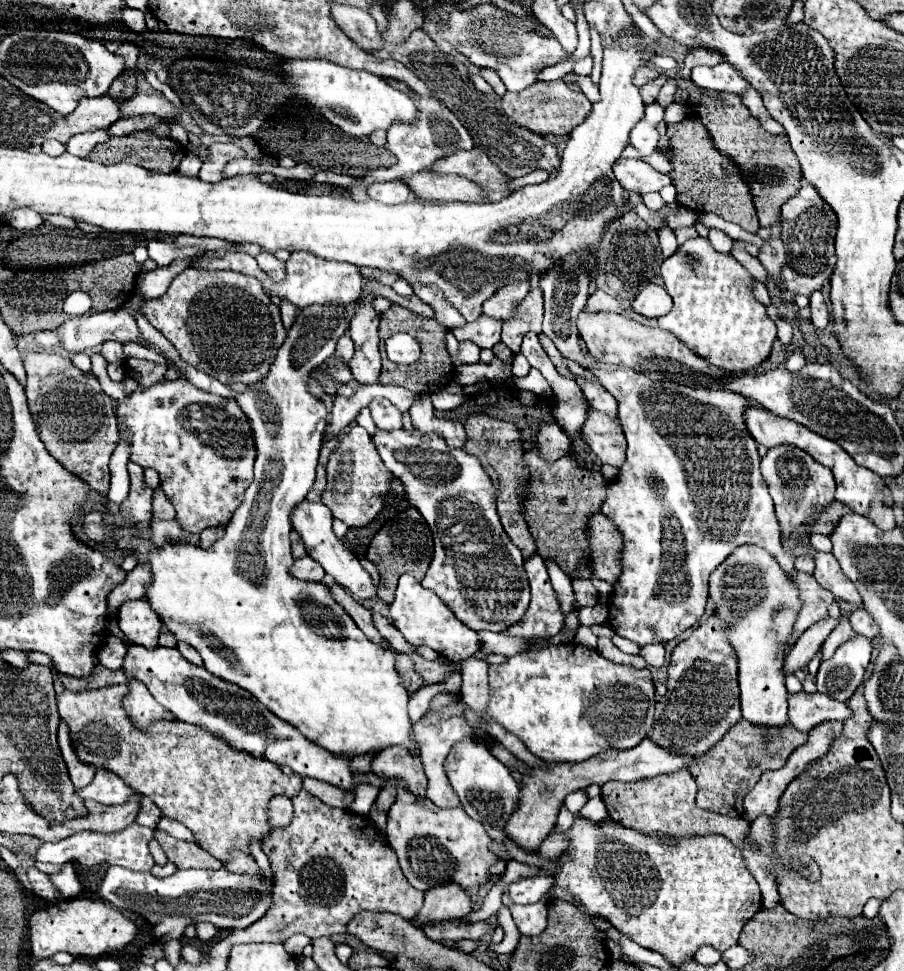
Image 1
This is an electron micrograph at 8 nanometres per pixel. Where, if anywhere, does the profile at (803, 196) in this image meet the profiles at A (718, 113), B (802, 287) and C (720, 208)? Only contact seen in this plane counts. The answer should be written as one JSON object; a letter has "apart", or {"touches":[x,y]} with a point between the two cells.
{"A":{"touches":[787,200]},"B":{"touches":[806,275]},"C":"apart"}

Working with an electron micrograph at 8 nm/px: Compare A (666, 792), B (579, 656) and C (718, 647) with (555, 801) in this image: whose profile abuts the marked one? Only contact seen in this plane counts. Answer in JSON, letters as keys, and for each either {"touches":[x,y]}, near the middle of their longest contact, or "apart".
{"A":{"touches":[645,778]},"B":{"touches":[595,754]},"C":{"touches":[668,749]}}

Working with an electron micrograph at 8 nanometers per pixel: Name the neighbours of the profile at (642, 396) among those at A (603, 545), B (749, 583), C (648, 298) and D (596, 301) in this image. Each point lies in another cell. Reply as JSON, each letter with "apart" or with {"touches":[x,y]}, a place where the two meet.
{"A":{"touches":[621,546]},"B":{"touches":[736,550]},"C":"apart","D":{"touches":[587,298]}}

